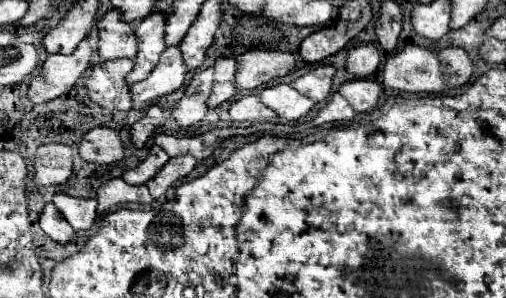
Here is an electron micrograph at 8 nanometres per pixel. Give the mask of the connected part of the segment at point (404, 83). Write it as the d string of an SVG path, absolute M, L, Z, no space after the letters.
M405 45L403 51L387 57L383 67L383 85L409 93L441 93L445 89L437 53L417 45Z

